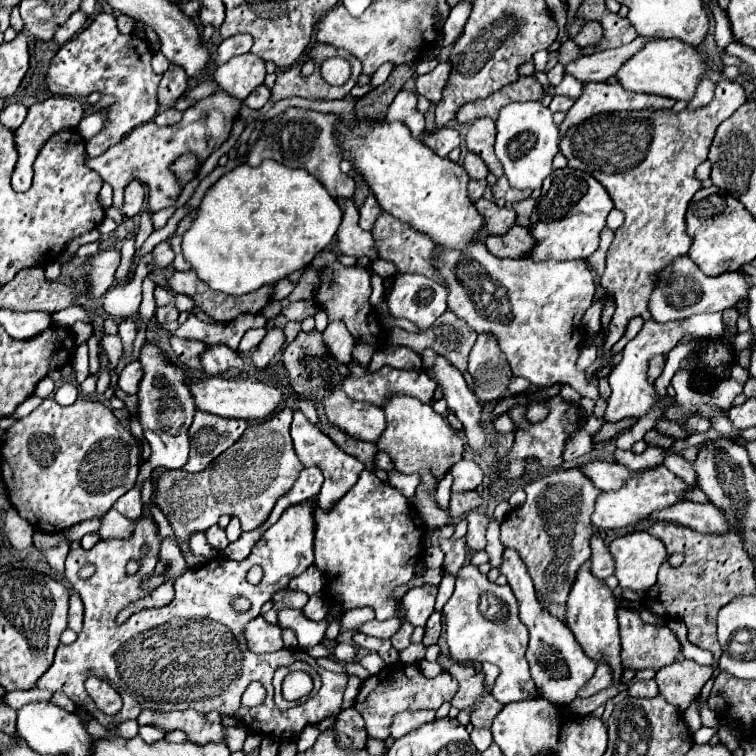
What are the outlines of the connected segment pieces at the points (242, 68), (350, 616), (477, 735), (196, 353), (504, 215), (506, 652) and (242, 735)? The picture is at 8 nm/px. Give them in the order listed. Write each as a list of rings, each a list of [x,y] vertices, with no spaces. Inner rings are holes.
[[[250,52],[230,58],[228,62],[220,64],[214,72],[216,84],[238,100],[246,100],[248,94],[264,82],[264,76],[264,60],[252,56]]]
[[[364,606],[364,608],[352,608],[352,610],[346,610],[344,614],[342,614],[342,626],[344,628],[348,628],[348,630],[354,630],[356,626],[360,626],[362,622],[368,622],[368,620],[372,620],[374,618],[374,612],[372,612],[372,608],[368,608],[368,606]]]
[[[474,728],[470,736],[472,736],[472,742],[478,748],[478,752],[484,752],[492,744],[492,732],[488,728],[480,728],[480,730]]]
[[[170,336],[170,344],[172,344],[172,350],[176,352],[176,356],[192,370],[204,370],[200,368],[200,352],[204,352],[204,348],[208,348],[208,344],[204,342],[196,342],[196,340],[180,340],[180,338],[174,338]]]
[[[480,198],[478,202],[474,202],[476,210],[482,214],[484,218],[484,226],[482,226],[482,234],[504,234],[508,232],[510,226],[516,224],[516,212],[510,208],[498,208],[494,202]]]
[[[464,564],[456,576],[456,590],[454,590],[452,598],[446,602],[442,614],[446,618],[446,638],[448,638],[448,648],[450,648],[452,660],[456,660],[460,664],[492,662],[500,668],[498,682],[492,688],[492,696],[498,702],[510,704],[510,702],[518,702],[518,700],[532,700],[538,696],[536,686],[530,678],[528,662],[524,658],[526,648],[528,648],[528,628],[518,618],[518,604],[516,604],[516,596],[510,586],[500,588],[498,584],[492,584],[484,574],[480,574],[480,570],[476,566]],[[486,592],[492,592],[508,606],[508,612],[510,612],[508,620],[488,622],[482,616],[478,604],[480,604],[480,596]]]
[[[232,726],[232,728],[224,728],[224,738],[230,750],[242,750],[244,740],[246,740],[246,728],[242,726]]]

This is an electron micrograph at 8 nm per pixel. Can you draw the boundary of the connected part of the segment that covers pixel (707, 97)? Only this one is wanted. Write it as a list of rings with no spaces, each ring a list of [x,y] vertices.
[[[704,74],[698,84],[698,90],[696,90],[696,96],[694,100],[688,104],[688,108],[700,108],[700,106],[706,106],[714,96],[714,80],[710,78],[710,74]]]

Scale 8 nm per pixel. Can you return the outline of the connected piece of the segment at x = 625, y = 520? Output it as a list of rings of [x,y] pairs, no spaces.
[[[656,466],[648,468],[646,472],[640,472],[632,478],[626,480],[626,484],[616,490],[616,492],[602,492],[596,498],[596,510],[592,514],[592,524],[598,530],[614,530],[614,528],[624,528],[630,524],[636,524],[650,516],[654,510],[668,508],[676,502],[680,502],[684,490],[692,490],[694,486],[684,484],[676,474],[672,474],[666,466]]]

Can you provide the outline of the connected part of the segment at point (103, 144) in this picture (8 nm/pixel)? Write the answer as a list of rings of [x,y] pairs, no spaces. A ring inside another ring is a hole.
[[[107,13],[99,14],[81,32],[81,37],[73,38],[55,54],[46,72],[46,88],[54,96],[84,98],[92,92],[112,94],[114,104],[106,108],[108,128],[100,130],[92,140],[86,142],[88,156],[100,156],[110,146],[118,144],[130,130],[150,122],[158,112],[156,88],[160,84],[160,74],[152,72],[150,66],[152,52],[146,40],[134,34],[120,34],[116,18]]]

